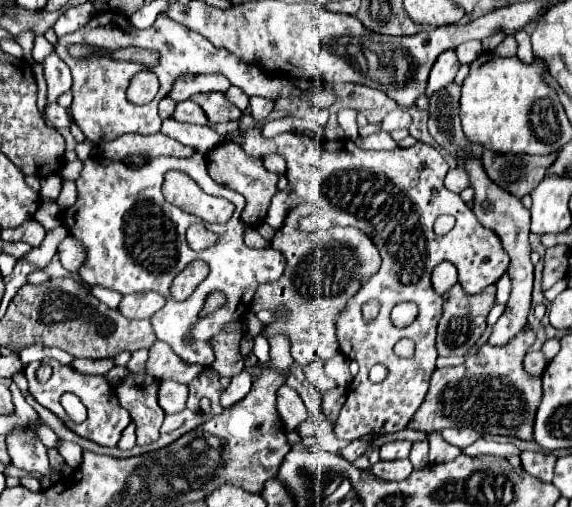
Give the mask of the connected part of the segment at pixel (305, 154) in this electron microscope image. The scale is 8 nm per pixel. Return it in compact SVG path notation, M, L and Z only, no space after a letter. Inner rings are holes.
M262 127L234 131L234 133L228 133L228 137L236 139L240 143L240 147L244 149L244 153L248 153L252 157L262 159L264 155L278 153L288 163L288 187L284 191L278 191L272 197L272 205L270 205L268 215L264 219L268 225L272 225L274 229L280 229L284 225L284 219L288 217L288 213L294 207L308 203L308 205L316 205L318 211L300 219L300 223L298 223L300 231L318 231L318 229L326 229L326 227L340 227L332 225L332 221L336 221L332 211L342 203L344 205L344 227L348 225L348 227L356 227L356 229L364 231L372 239L372 243L378 247L380 255L382 255L380 271L368 283L362 285L362 289L348 301L346 309L336 317L336 337L340 343L340 351L348 359L356 361L360 365L360 371L354 377L354 381L348 385L348 399L338 415L338 421L334 425L334 433L338 439L354 441L354 439L358 439L366 433L374 433L374 431L376 433L394 433L394 431L404 429L406 423L410 421L410 417L416 413L416 409L424 401L424 395L428 391L428 381L432 377L432 371L436 369L436 357L438 357L438 353L436 353L436 325L442 315L442 299L440 299L440 295L436 295L436 291L432 287L430 273L440 261L450 261L458 267L458 282L466 293L482 291L486 285L496 283L502 277L502 273L508 269L508 253L504 251L498 235L488 231L486 227L482 227L480 221L476 219L476 215L472 213L472 209L456 193L452 193L444 187L444 175L448 171L448 165L432 145L426 145L422 141L418 141L414 147L398 149L398 151L362 151L350 139L328 141L328 139L316 139L316 137L298 135L298 133L278 133L276 137L266 139L262 135ZM434 189L438 191L436 195L432 195ZM442 213L454 215L456 225L446 235L436 235L434 221ZM370 299L376 299L380 303L380 313L378 313L376 321L366 323L362 319L362 305ZM400 301L414 301L418 305L418 317L406 329L396 329L390 321L390 311ZM402 337L408 337L416 343L416 353L410 359L402 359L402 357L394 355L394 351L392 351L396 341L400 341ZM376 363L386 365L390 371L388 377L378 385L368 381L368 371Z

